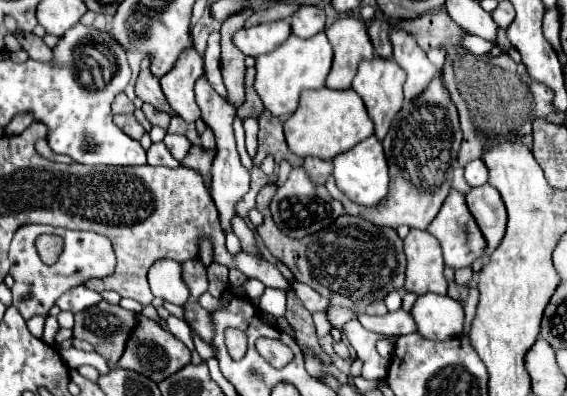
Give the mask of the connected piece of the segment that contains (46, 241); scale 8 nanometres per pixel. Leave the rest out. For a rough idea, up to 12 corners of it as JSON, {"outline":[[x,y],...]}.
{"outline":[[41,235],[35,241],[41,261],[51,265],[63,251],[63,239]]}

